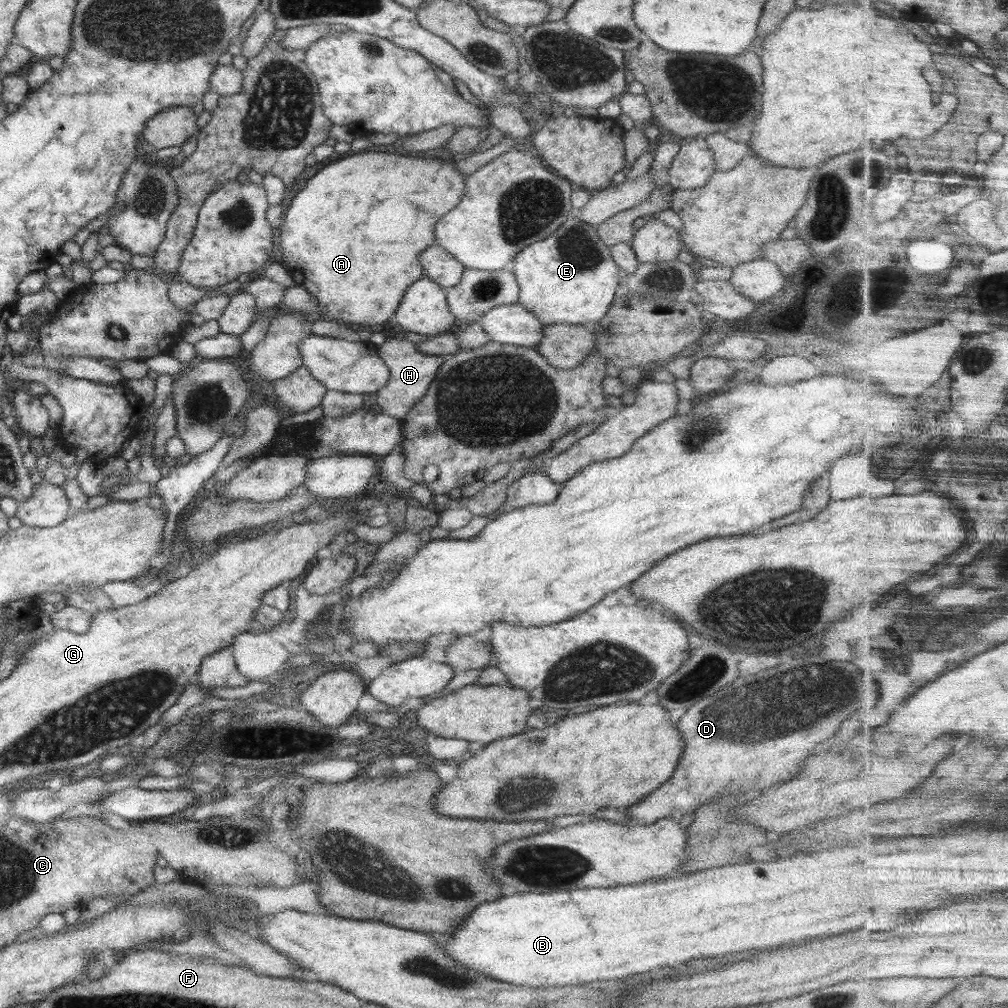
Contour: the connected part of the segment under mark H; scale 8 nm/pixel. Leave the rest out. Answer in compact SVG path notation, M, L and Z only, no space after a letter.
M388 339L377 348L377 354L389 368L388 382L376 392L378 406L380 406L383 414L401 420L427 393L430 383L434 380L446 357L422 354L422 352L416 350L414 342L408 342L404 339Z

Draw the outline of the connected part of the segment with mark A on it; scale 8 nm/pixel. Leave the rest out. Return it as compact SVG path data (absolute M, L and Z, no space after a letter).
M368 152L356 153L356 156L348 156L342 158L338 162L330 163L314 176L308 179L306 188L298 192L298 196L290 202L288 208L288 216L284 215L280 225L280 247L281 258L283 260L284 268L290 273L296 286L302 286L310 295L316 298L318 302L318 313L316 317L340 321L342 323L355 323L361 325L381 325L388 321L388 319L396 313L400 301L408 287L416 280L424 277L423 268L421 267L418 254L436 244L434 242L434 226L436 220L440 216L444 216L444 212L450 212L456 208L456 204L460 202L460 196L464 192L465 177L458 169L455 163L450 160L436 158L416 158L416 156L398 156L396 152Z

